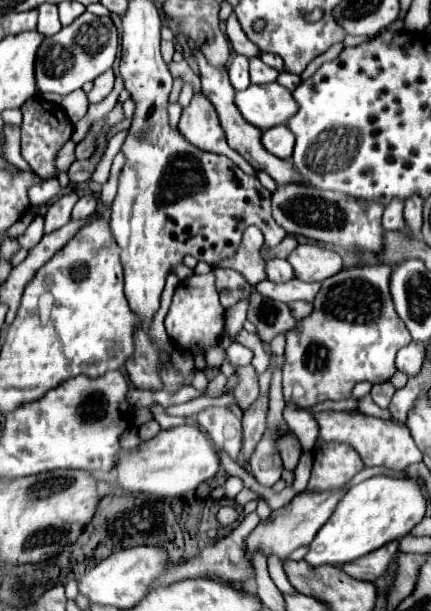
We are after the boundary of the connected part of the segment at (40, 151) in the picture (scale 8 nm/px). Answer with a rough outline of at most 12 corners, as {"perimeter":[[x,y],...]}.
{"perimeter":[[23,104],[21,156],[41,178],[73,124],[59,104]]}

